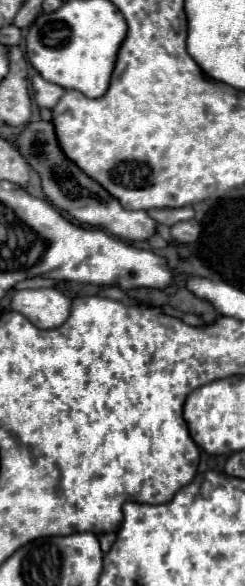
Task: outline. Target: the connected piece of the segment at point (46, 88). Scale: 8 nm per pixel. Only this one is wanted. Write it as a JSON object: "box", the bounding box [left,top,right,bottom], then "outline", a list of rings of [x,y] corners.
{"box":[31,74,63,108],"outline":[[[35,74],[31,78],[31,88],[33,88],[33,96],[35,96],[35,102],[41,106],[41,108],[53,108],[57,104],[57,100],[63,96],[63,88],[53,84],[53,82],[47,82],[43,80],[39,74]]]}

